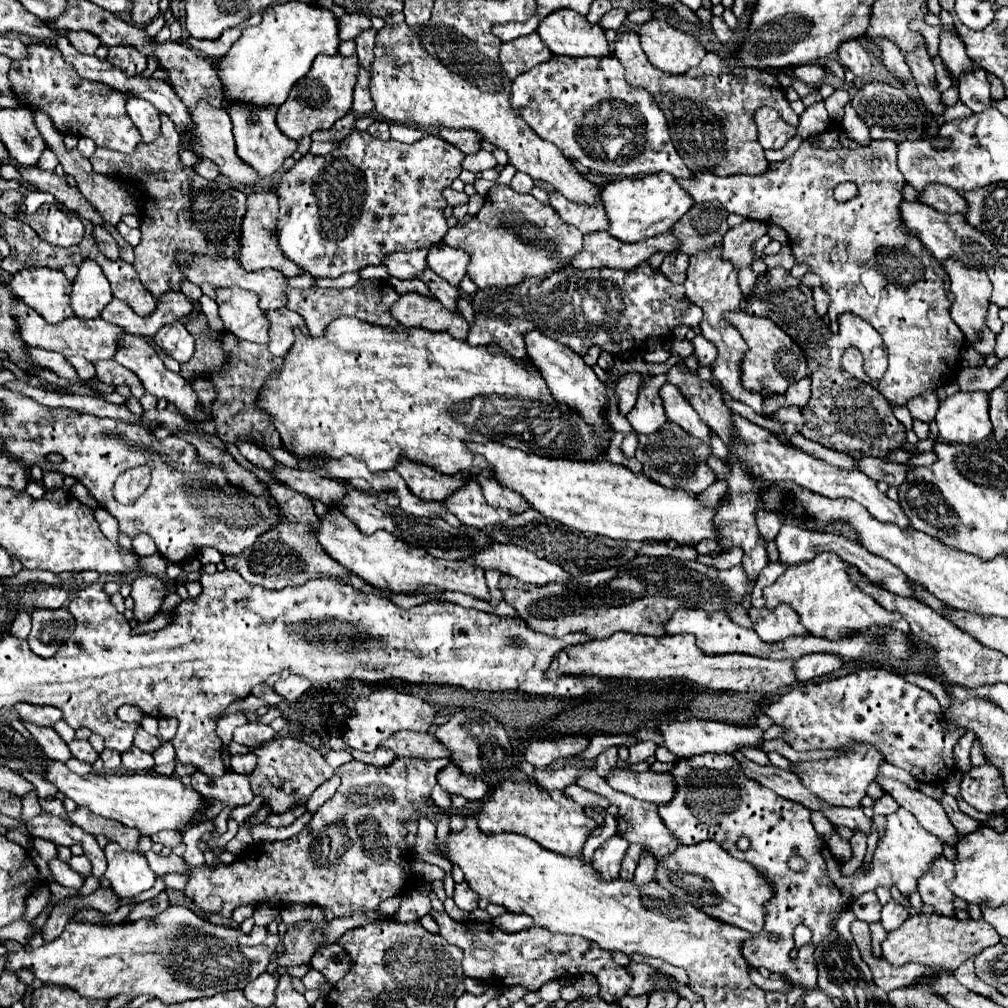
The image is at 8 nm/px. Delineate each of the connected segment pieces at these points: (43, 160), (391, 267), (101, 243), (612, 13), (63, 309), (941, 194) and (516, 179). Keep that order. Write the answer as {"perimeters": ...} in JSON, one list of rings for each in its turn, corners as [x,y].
{"perimeters":[[[[45,148],[45,152],[41,154],[41,158],[39,158],[39,162],[37,162],[37,166],[39,168],[43,168],[43,170],[55,170],[55,166],[59,164],[59,160],[57,160],[57,156],[49,150],[49,148]]],[[[427,248],[413,250],[413,252],[391,252],[385,256],[383,264],[385,264],[389,276],[407,280],[407,278],[415,278],[417,272],[427,268],[425,256],[427,256]]],[[[95,226],[93,236],[95,236],[95,242],[97,242],[99,250],[105,256],[109,256],[109,260],[119,260],[119,246],[117,246],[115,238],[103,226]]],[[[613,8],[613,10],[609,10],[609,12],[599,20],[599,24],[603,24],[605,30],[607,30],[607,28],[617,30],[619,24],[623,24],[623,20],[625,20],[625,10],[617,10],[617,8]]],[[[27,268],[9,282],[11,292],[41,314],[49,324],[73,316],[69,308],[69,288],[65,274],[51,268]]],[[[927,184],[925,190],[919,194],[919,202],[933,206],[935,210],[945,212],[945,214],[957,214],[957,212],[965,214],[967,212],[965,198],[957,190],[945,184]]],[[[515,172],[515,176],[513,176],[513,180],[511,180],[511,184],[509,184],[513,190],[517,190],[517,192],[531,192],[533,190],[533,180],[531,180],[531,176],[529,174],[525,174],[525,172]]]]}

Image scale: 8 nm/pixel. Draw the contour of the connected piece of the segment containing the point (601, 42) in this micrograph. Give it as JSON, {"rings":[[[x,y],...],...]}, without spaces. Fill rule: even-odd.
{"rings":[[[561,10],[549,14],[537,34],[555,56],[609,56],[609,42],[599,24],[587,22],[585,16]]]}

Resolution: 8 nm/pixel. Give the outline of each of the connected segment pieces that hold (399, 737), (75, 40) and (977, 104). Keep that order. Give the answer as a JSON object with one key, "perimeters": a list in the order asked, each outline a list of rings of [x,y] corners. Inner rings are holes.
{"perimeters":[[[[397,732],[387,742],[397,756],[409,758],[451,758],[451,752],[429,732]]],[[[69,32],[67,40],[83,54],[95,54],[95,50],[101,46],[101,40],[89,32]]],[[[973,68],[967,74],[963,72],[959,76],[959,98],[973,112],[983,112],[983,110],[991,108],[987,72],[981,68]]]]}

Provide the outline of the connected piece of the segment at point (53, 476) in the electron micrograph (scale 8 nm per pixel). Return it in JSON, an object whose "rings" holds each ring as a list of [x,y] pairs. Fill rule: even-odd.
{"rings":[[[45,472],[43,474],[43,486],[49,490],[49,488],[61,488],[63,486],[63,474],[61,472]]]}

